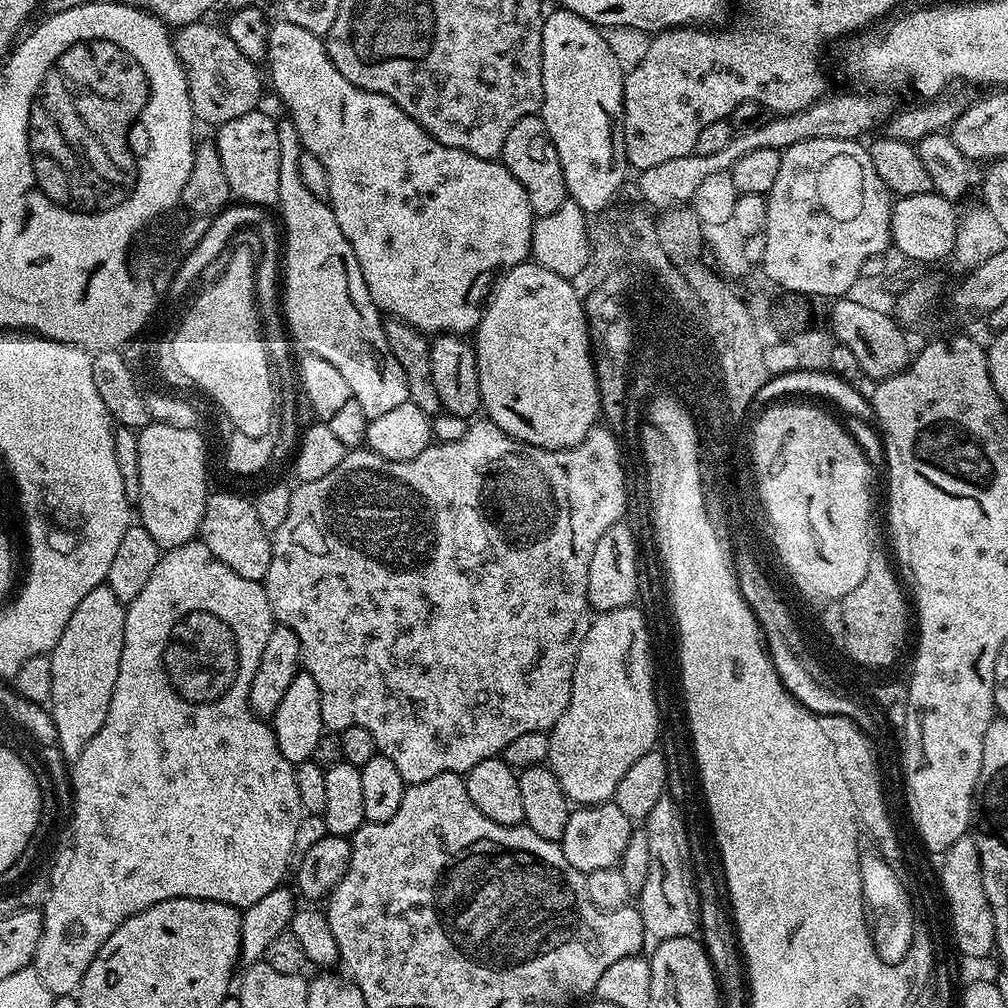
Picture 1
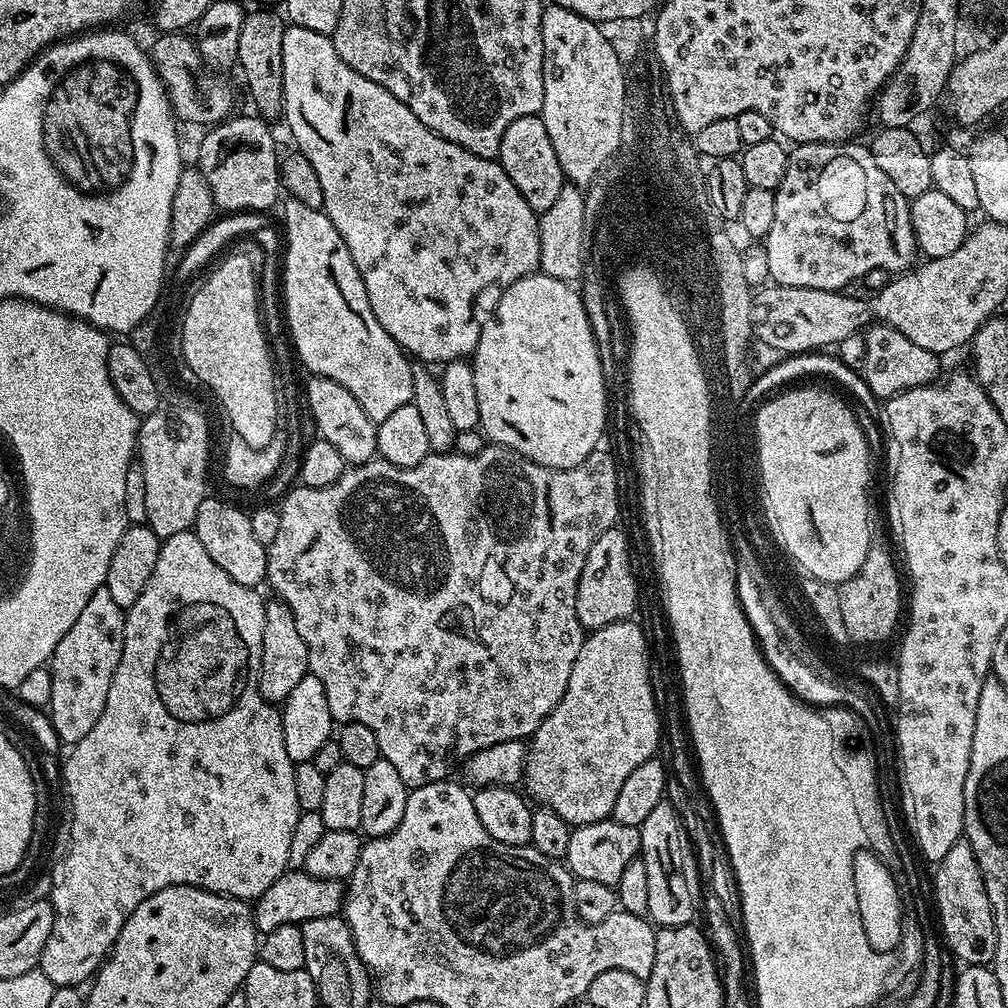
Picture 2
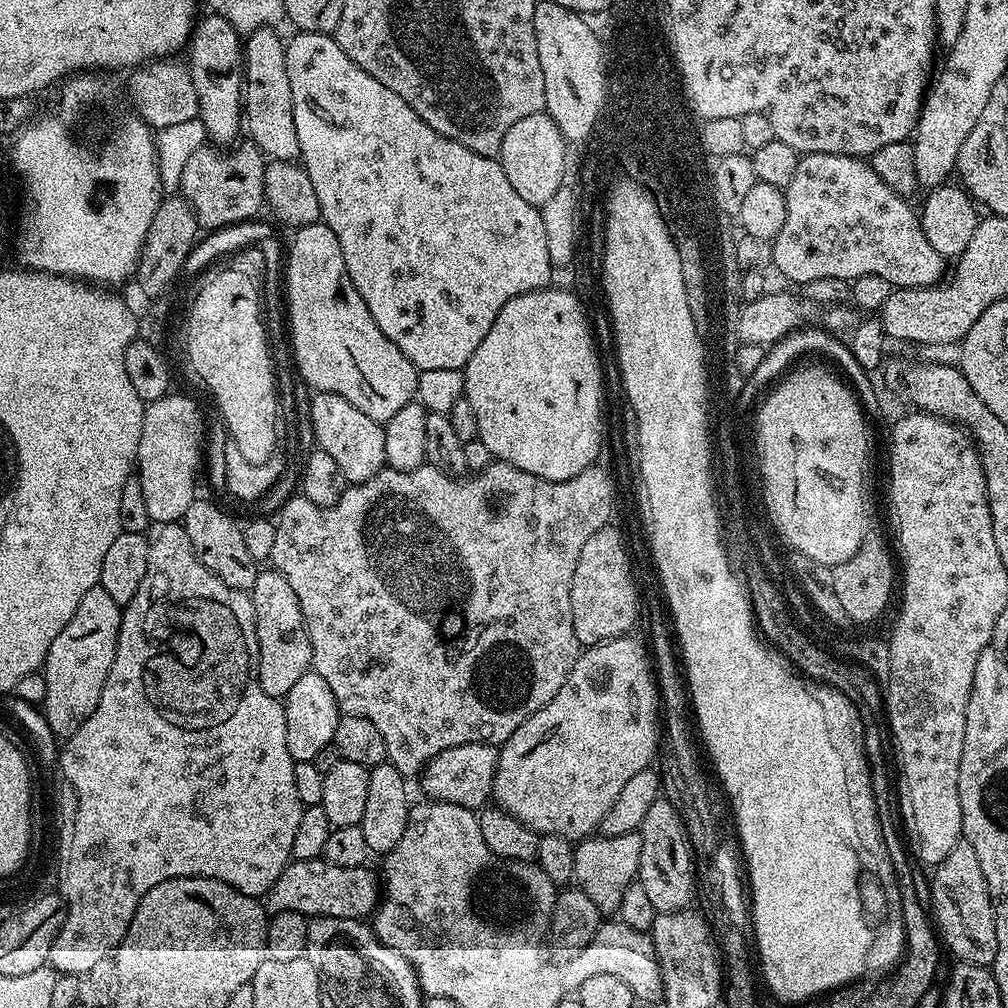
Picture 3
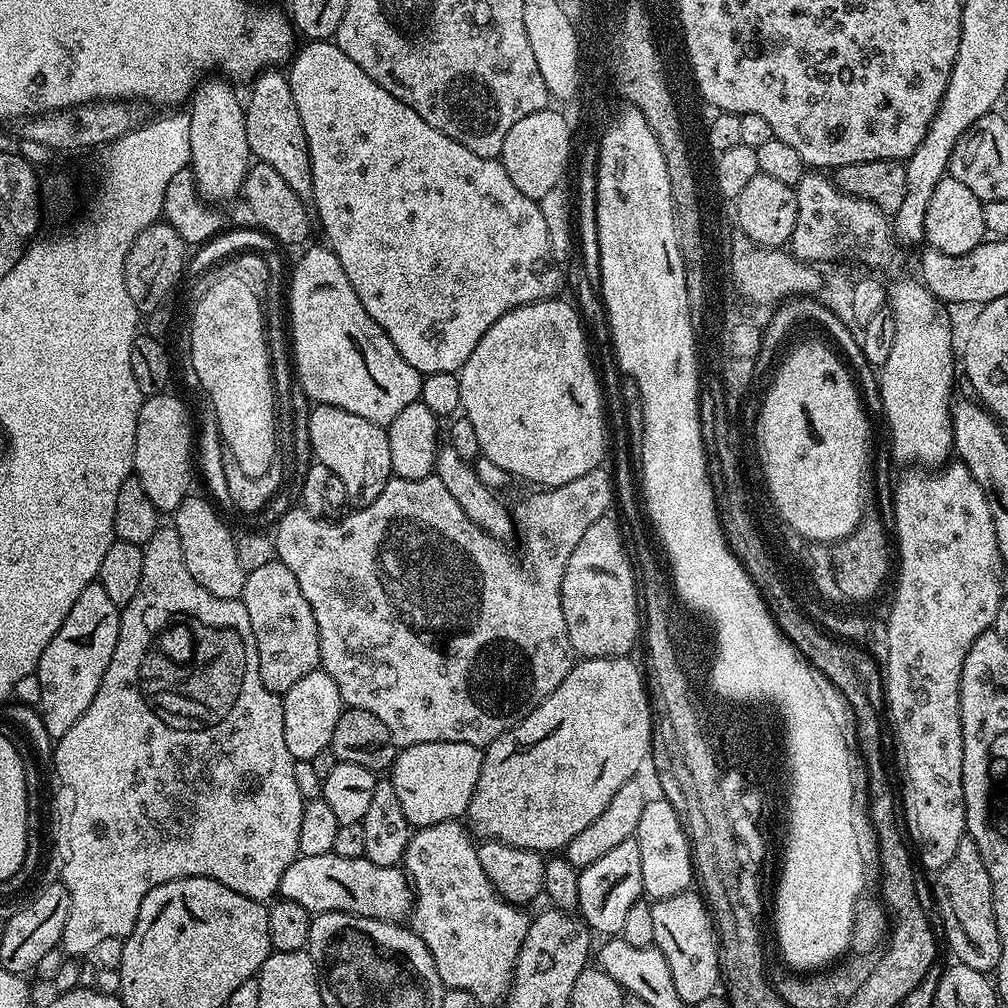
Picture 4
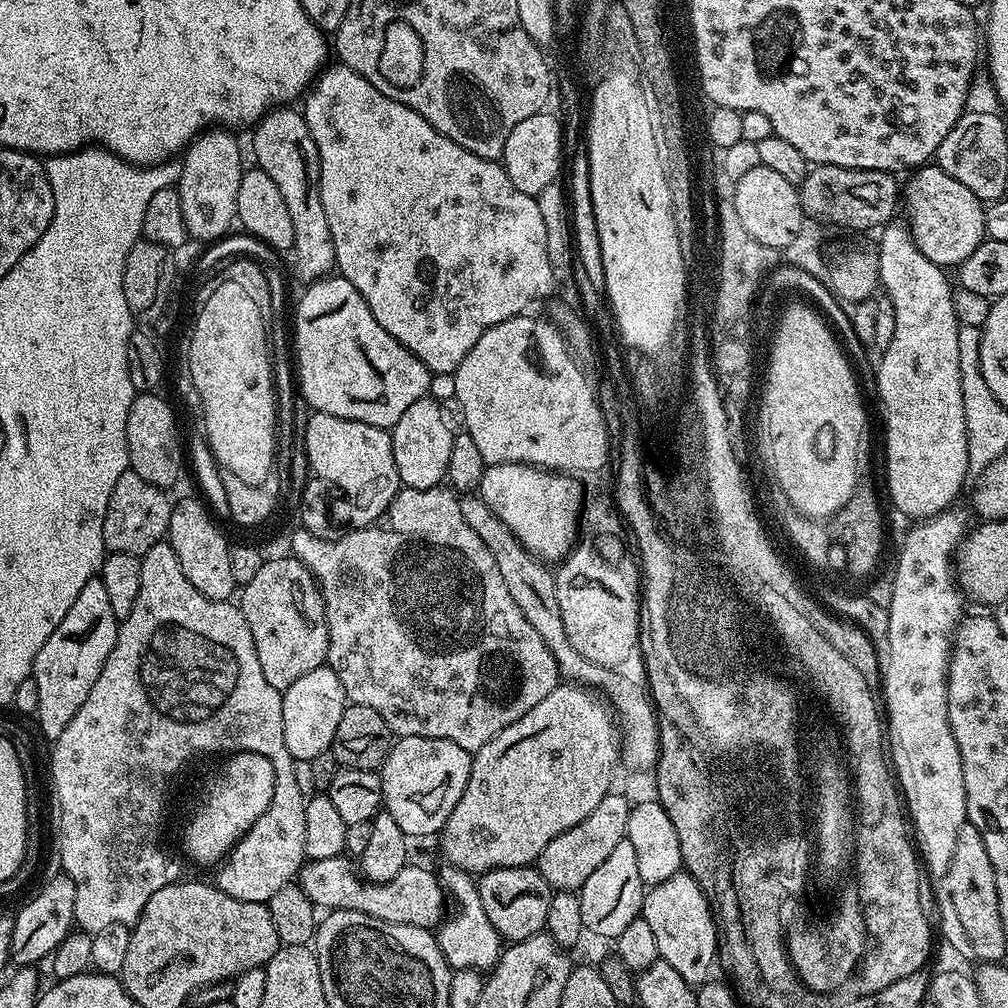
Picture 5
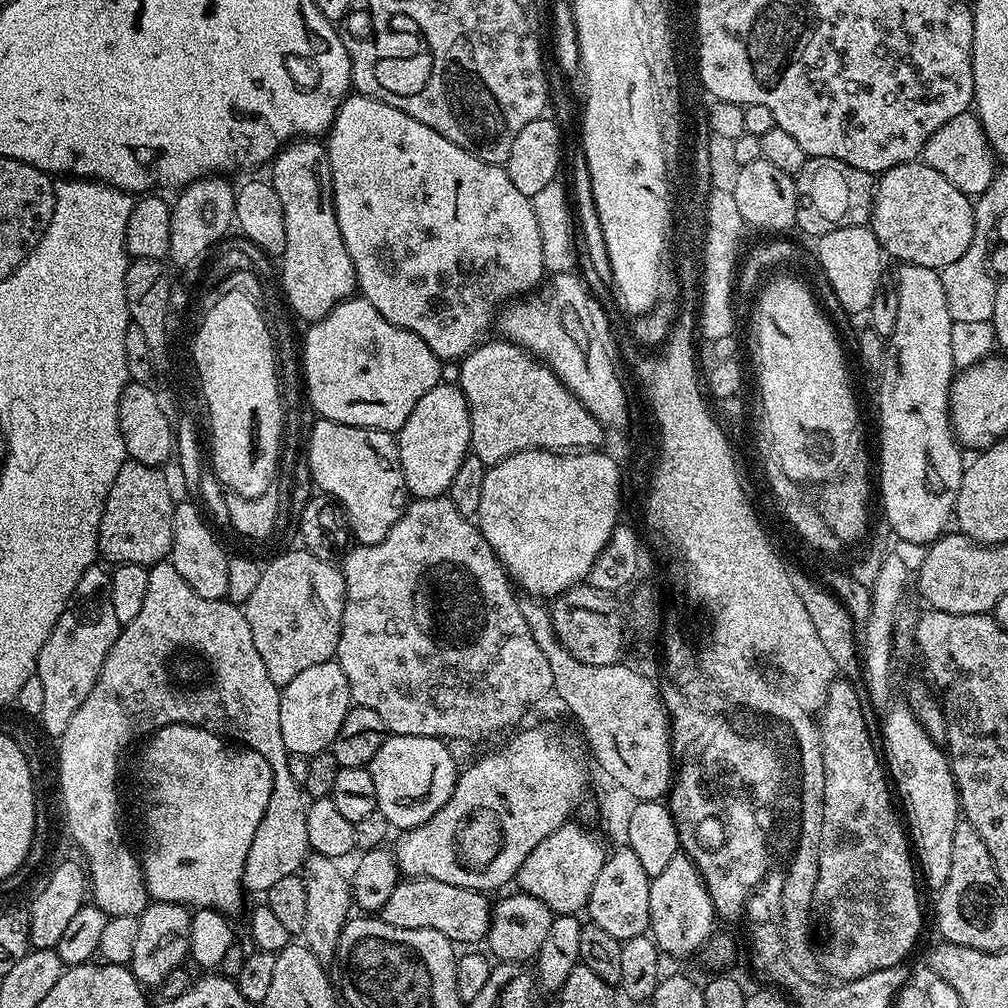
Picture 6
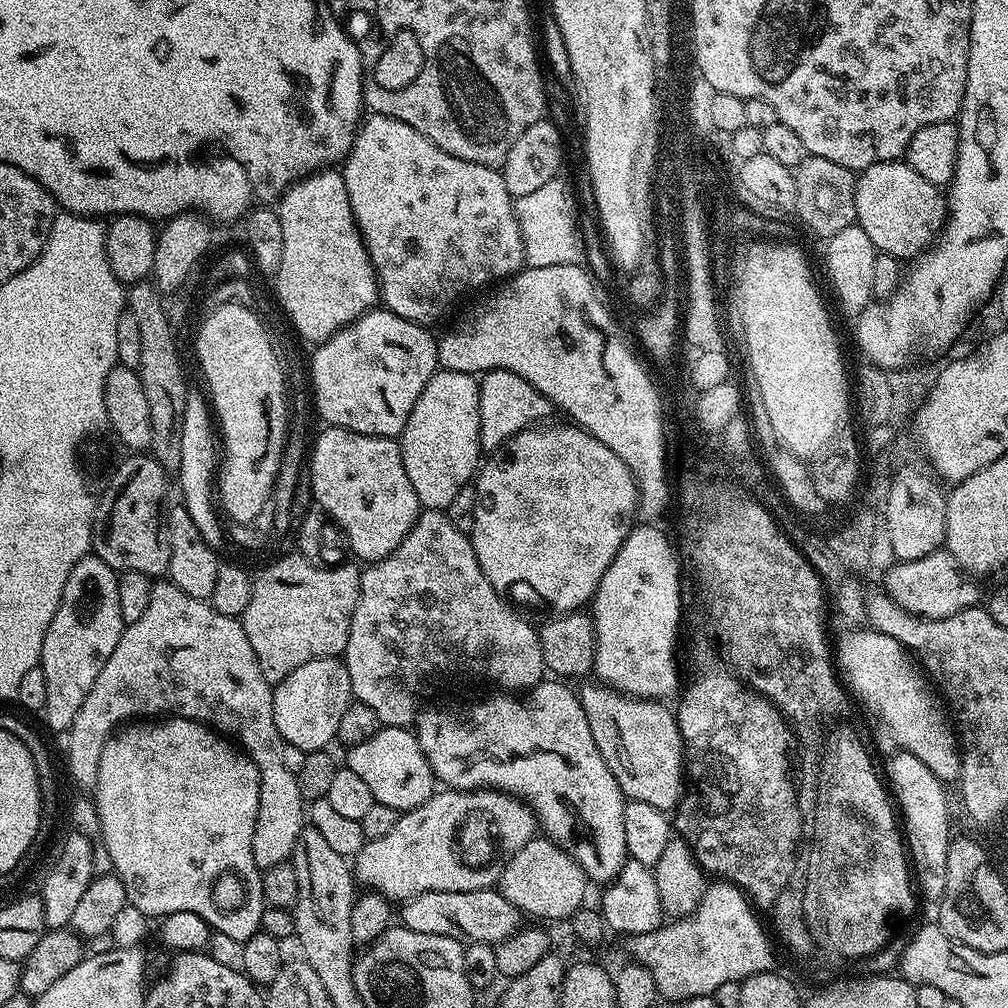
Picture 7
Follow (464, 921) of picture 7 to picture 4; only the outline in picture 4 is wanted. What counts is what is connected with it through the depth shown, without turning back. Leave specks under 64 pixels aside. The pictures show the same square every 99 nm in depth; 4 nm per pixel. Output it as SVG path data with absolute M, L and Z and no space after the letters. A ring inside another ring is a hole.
M332 851L317 856L297 856L286 874L282 874L279 895L290 902L298 902L313 914L349 912L389 922L403 921L411 913L414 899L412 882L403 867L374 866L364 855L342 858Z

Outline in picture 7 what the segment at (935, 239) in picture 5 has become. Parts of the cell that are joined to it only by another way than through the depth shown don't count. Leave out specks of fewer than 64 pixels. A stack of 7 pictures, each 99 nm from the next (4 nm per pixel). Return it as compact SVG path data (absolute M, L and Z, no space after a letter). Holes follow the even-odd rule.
M903 159L887 160L857 175L854 210L856 224L866 232L876 252L885 252L901 262L912 262L927 252L939 236L946 219L946 196Z

